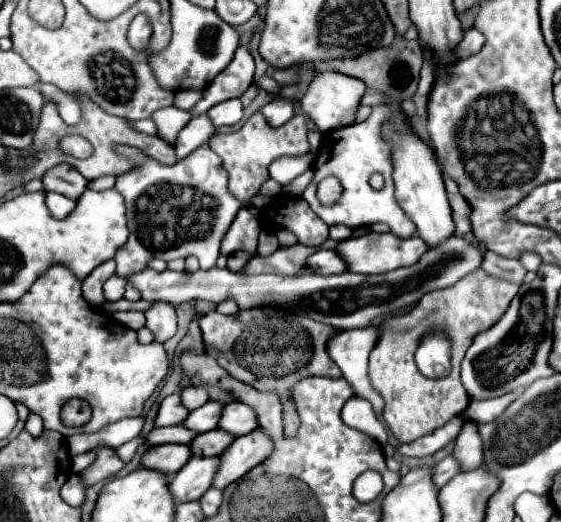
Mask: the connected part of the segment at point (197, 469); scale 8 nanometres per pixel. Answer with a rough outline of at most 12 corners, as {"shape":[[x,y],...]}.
{"shape":[[190,458],[172,482],[178,502],[200,500],[220,458]]}

